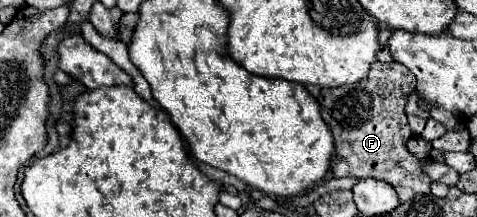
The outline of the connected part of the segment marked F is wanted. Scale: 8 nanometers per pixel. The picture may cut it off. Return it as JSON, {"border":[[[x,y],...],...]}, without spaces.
{"border":[[[375,62],[367,74],[367,78],[355,82],[355,84],[345,84],[339,88],[323,88],[321,96],[317,98],[321,104],[321,116],[333,130],[335,138],[335,156],[331,160],[331,170],[335,178],[381,178],[387,180],[389,184],[411,188],[415,194],[429,194],[431,188],[431,178],[423,172],[423,162],[415,158],[407,150],[407,140],[411,138],[411,130],[407,126],[407,116],[405,116],[405,104],[409,94],[415,92],[415,76],[399,62]]]}

